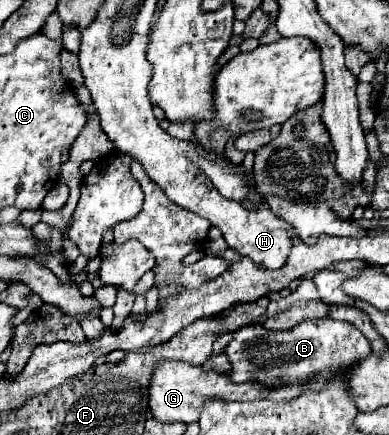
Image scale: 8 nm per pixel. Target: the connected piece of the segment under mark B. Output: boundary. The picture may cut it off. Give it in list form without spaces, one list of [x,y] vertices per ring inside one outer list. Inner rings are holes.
[[[308,320],[286,332],[264,330],[264,334],[234,334],[226,344],[224,354],[232,362],[232,380],[256,380],[262,384],[278,386],[282,380],[314,380],[328,366],[346,370],[354,360],[372,352],[366,336],[348,322],[340,320]]]

